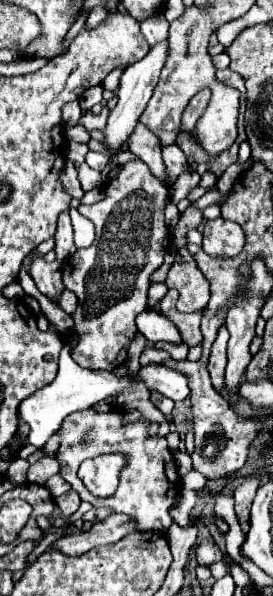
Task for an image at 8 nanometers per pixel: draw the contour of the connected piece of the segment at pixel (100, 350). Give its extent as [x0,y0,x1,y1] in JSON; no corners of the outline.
[62,160,170,370]

